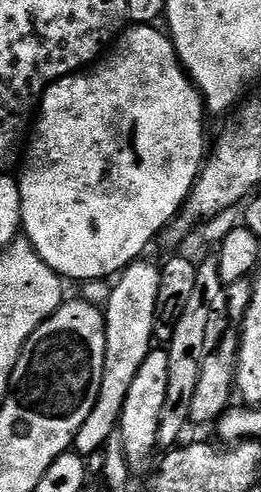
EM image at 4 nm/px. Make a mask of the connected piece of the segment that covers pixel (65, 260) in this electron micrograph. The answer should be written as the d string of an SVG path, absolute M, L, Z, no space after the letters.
M131 24L129 28L125 30L115 40L112 48L101 58L100 64L97 67L91 68L89 71L79 71L69 77L62 77L60 80L54 82L53 85L47 87L45 93L42 94L42 103L38 106L38 112L36 114L36 120L32 125L32 132L28 137L28 144L24 149L24 161L26 170L23 171L22 177L17 178L18 190L20 191L20 199L22 200L22 228L21 232L32 243L32 247L40 255L40 259L44 259L44 263L48 263L48 267L52 267L52 271L56 271L58 276L63 279L69 279L78 281L78 283L85 283L89 281L100 281L103 279L113 278L115 275L121 274L123 269L129 267L133 261L139 260L143 256L142 253L149 247L153 241L161 234L162 230L182 212L183 205L190 197L191 191L194 190L194 183L198 179L198 174L201 173L204 164L204 158L208 153L208 145L206 149L206 121L205 117L208 117L208 110L202 100L202 96L198 94L198 89L186 75L186 70L182 68L182 64L178 61L178 53L174 50L174 44L169 39L169 36L161 28L154 25L135 25Z

